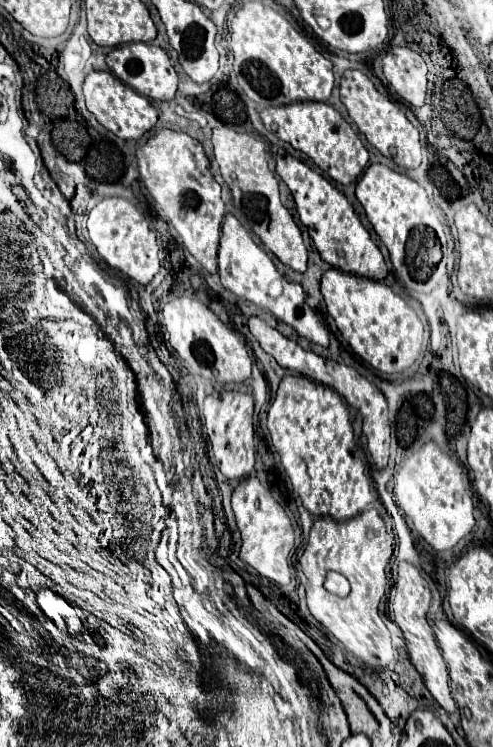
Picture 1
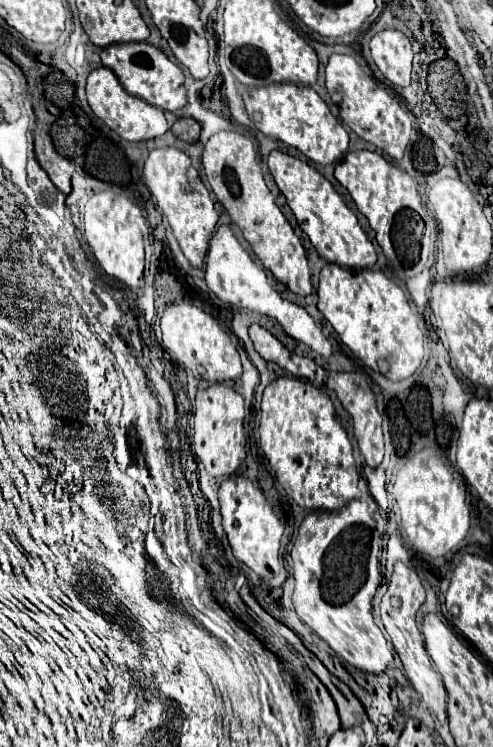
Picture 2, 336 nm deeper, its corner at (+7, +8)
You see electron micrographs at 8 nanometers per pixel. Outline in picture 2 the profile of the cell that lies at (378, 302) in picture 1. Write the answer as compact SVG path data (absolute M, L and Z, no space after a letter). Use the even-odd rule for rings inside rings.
M327 263L321 269L317 293L321 315L333 325L339 339L351 349L351 353L367 367L377 371L377 361L385 359L389 363L385 377L391 381L407 379L417 371L425 355L425 335L419 329L409 297L381 271L355 273L335 263Z

